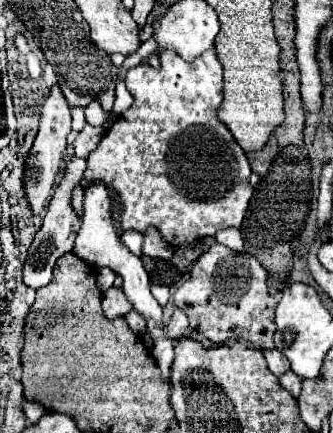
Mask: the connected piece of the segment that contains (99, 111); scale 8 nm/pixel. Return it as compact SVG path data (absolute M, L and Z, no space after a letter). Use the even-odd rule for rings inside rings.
M94 101L86 107L86 121L94 127L104 127L108 123L108 113L100 107L100 103Z

